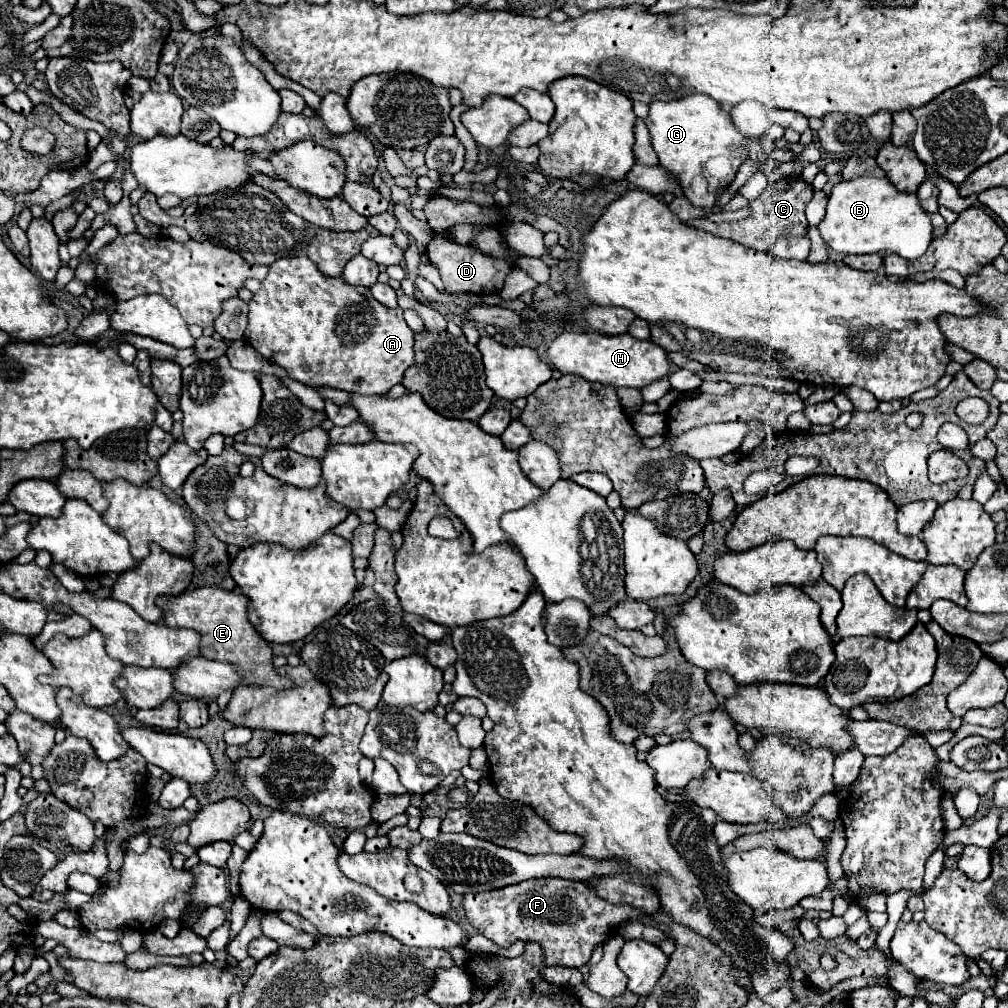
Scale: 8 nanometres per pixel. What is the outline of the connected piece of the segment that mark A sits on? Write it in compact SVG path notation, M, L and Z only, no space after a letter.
M293 256L293 258L281 258L277 262L273 262L269 266L269 274L267 278L261 282L261 288L253 294L253 298L249 300L249 324L247 324L247 330L245 330L245 336L243 336L263 358L279 364L281 368L285 368L289 372L289 376L293 380L299 380L311 388L319 388L319 386L333 386L333 388L339 388L339 390L345 390L345 392L355 392L355 394L387 394L391 386L399 384L403 380L403 372L413 364L413 338L415 338L415 332L407 326L405 318L403 318L403 310L401 308L395 308L395 310L389 310L385 308L383 304L379 304L371 290L365 288L365 286L351 286L347 284L341 276L339 278L329 278L329 276L323 276L315 262L307 256Z

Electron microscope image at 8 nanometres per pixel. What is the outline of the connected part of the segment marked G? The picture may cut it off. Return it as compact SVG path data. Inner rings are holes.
M691 94L671 102L651 102L645 124L651 132L659 164L679 180L687 200L699 208L717 206L723 188L733 182L747 158L745 136L735 130L729 114L711 96Z

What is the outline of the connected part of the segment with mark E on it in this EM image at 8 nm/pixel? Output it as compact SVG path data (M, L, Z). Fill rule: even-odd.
M217 586L195 588L193 592L183 592L177 598L159 598L159 606L165 610L165 624L173 628L193 628L201 634L201 652L209 660L229 662L239 668L243 682L255 686L273 686L277 690L295 686L289 678L281 676L273 666L273 650L265 638L251 628L249 622L249 600L239 590L227 592Z

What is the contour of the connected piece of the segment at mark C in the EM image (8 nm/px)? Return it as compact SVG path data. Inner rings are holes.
M789 176L789 178L777 180L759 198L749 202L751 212L743 220L715 224L715 222L709 222L707 218L699 218L699 220L689 220L687 224L697 228L697 230L709 232L713 236L729 238L729 240L739 242L747 248L767 252L779 240L779 236L805 236L805 232L807 232L805 206L811 202L811 198L813 198L813 186L809 182L805 182L803 178L799 178L799 176Z

